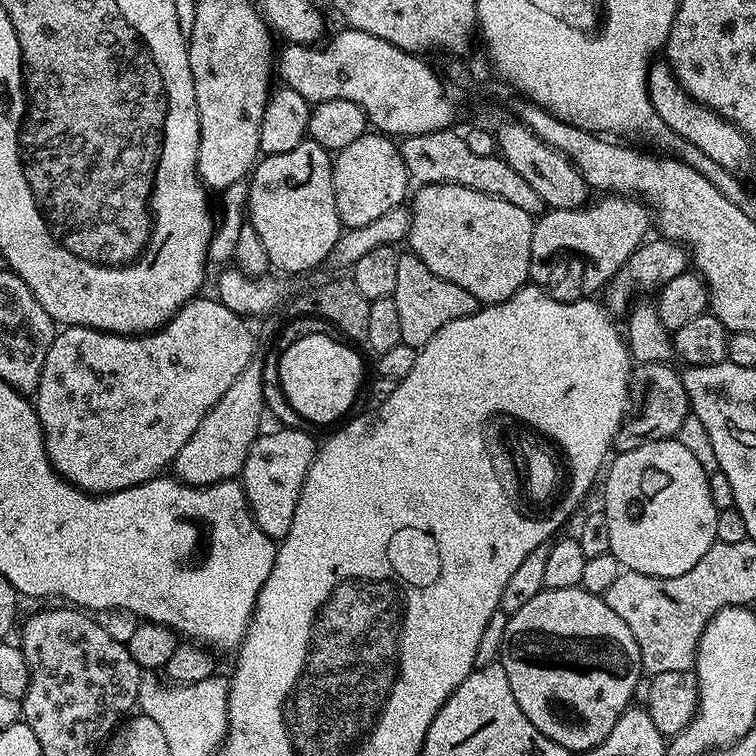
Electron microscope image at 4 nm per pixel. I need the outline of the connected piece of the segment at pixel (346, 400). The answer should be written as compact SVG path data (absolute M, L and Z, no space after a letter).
M320 332L300 336L278 356L282 390L290 406L294 406L294 410L309 425L335 425L343 421L353 411L352 403L355 402L356 395L360 392L360 383L364 380L364 364L360 361L359 354L352 349L355 347L335 335L332 336L323 336Z

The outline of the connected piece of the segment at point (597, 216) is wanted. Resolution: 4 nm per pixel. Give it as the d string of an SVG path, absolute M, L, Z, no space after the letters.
M608 194L600 201L589 202L583 208L553 208L545 211L533 223L534 238L530 238L531 283L557 298L567 297L568 288L588 298L605 287L624 265L626 258L644 243L650 232L650 212L639 199Z

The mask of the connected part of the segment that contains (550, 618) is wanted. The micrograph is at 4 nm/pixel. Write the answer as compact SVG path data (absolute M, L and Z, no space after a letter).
M549 588L535 594L534 598L516 613L509 615L506 634L498 657L504 678L514 690L518 707L546 738L566 746L574 754L582 754L598 746L614 730L614 722L633 703L632 695L642 679L644 658L630 634L630 626L606 606L603 596L587 592L585 588Z

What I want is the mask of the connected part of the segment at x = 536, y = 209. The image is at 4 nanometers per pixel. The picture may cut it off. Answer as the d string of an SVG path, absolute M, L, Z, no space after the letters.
M452 128L407 137L399 145L399 149L408 171L409 181L413 185L457 184L466 186L470 190L478 190L487 196L502 198L510 202L510 206L518 206L518 210L526 210L526 214L534 218L545 211L546 206L542 202L542 197L534 191L530 182L526 182L526 178L522 178L522 174L514 170L514 166L504 161L503 156L473 154L467 139L461 133L459 136Z

